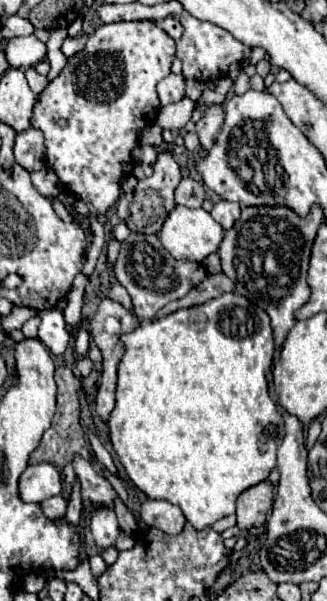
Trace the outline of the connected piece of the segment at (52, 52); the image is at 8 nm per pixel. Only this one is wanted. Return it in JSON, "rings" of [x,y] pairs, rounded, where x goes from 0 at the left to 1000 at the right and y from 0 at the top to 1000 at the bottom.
{"rings":[[[168,47],[156,50],[156,60],[144,67],[144,103],[150,103],[150,123],[144,133],[168,133],[168,126],[180,126],[180,120],[199,113],[205,106],[205,93],[187,87],[187,73],[205,63],[205,50],[199,47]]]}

